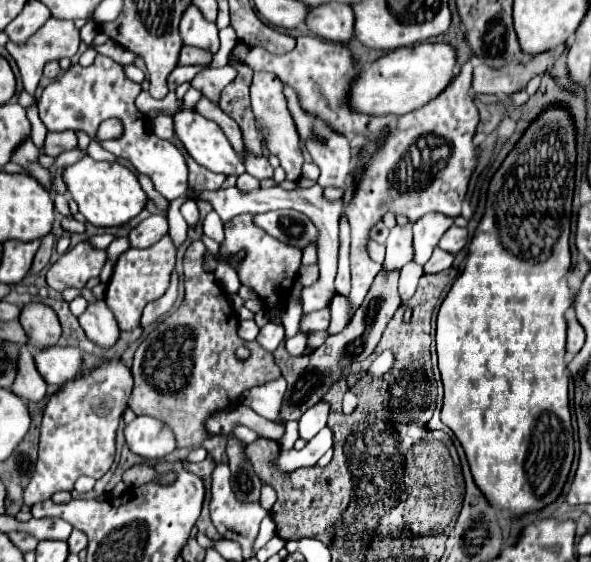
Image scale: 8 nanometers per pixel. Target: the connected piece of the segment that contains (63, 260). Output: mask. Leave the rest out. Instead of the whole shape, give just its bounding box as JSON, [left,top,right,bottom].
[47,241,105,291]

